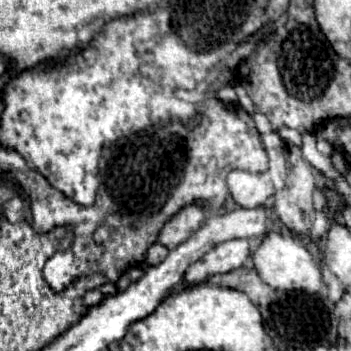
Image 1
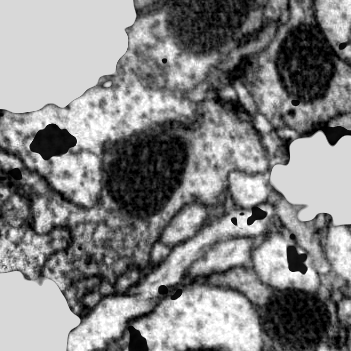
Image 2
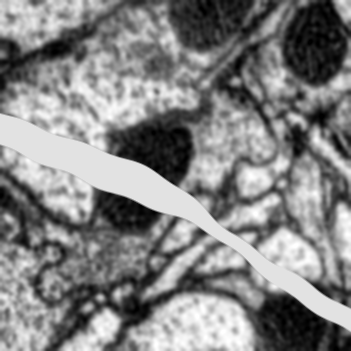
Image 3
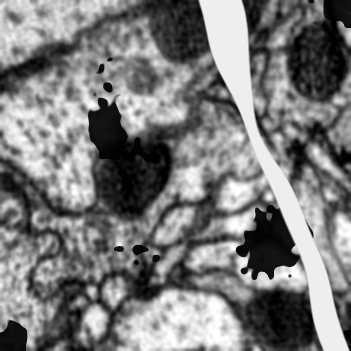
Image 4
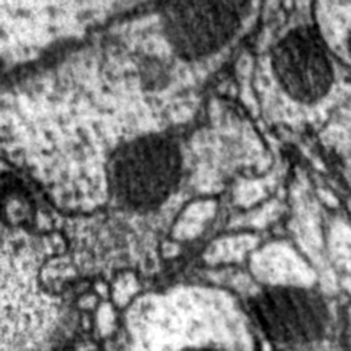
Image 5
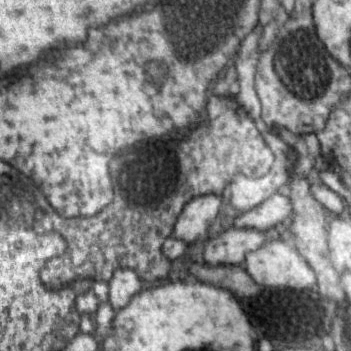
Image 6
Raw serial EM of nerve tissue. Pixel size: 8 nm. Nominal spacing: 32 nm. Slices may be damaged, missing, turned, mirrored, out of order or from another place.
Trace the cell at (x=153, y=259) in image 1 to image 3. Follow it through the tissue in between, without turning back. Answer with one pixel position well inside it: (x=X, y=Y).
(x=157, y=262)

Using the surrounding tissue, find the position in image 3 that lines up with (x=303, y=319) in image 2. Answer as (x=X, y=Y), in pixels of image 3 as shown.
(x=299, y=326)

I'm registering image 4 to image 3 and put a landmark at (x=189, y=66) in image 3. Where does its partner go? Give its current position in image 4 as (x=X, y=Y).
(x=173, y=77)

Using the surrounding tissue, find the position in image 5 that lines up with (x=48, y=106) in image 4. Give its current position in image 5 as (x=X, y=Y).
(x=57, y=104)

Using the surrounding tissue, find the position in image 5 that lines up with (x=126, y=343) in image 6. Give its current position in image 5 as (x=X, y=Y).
(x=126, y=343)

